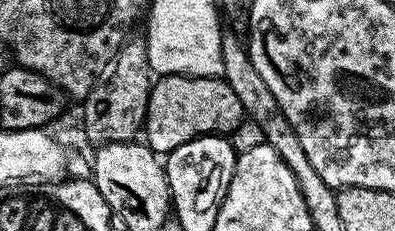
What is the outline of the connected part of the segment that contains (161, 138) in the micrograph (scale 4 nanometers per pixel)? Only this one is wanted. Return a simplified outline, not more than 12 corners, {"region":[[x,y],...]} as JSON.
{"region":[[165,74],[143,136],[168,154],[232,133],[243,109],[225,79]]}

